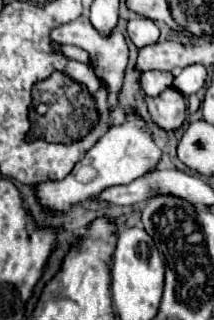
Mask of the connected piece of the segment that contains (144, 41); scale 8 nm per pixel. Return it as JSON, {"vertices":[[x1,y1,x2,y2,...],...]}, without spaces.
{"vertices":[[145,17,131,19,129,25,127,25,127,33,139,49,145,47,145,45,151,45,151,43,157,43,160,36,157,25,151,19,145,19]]}

